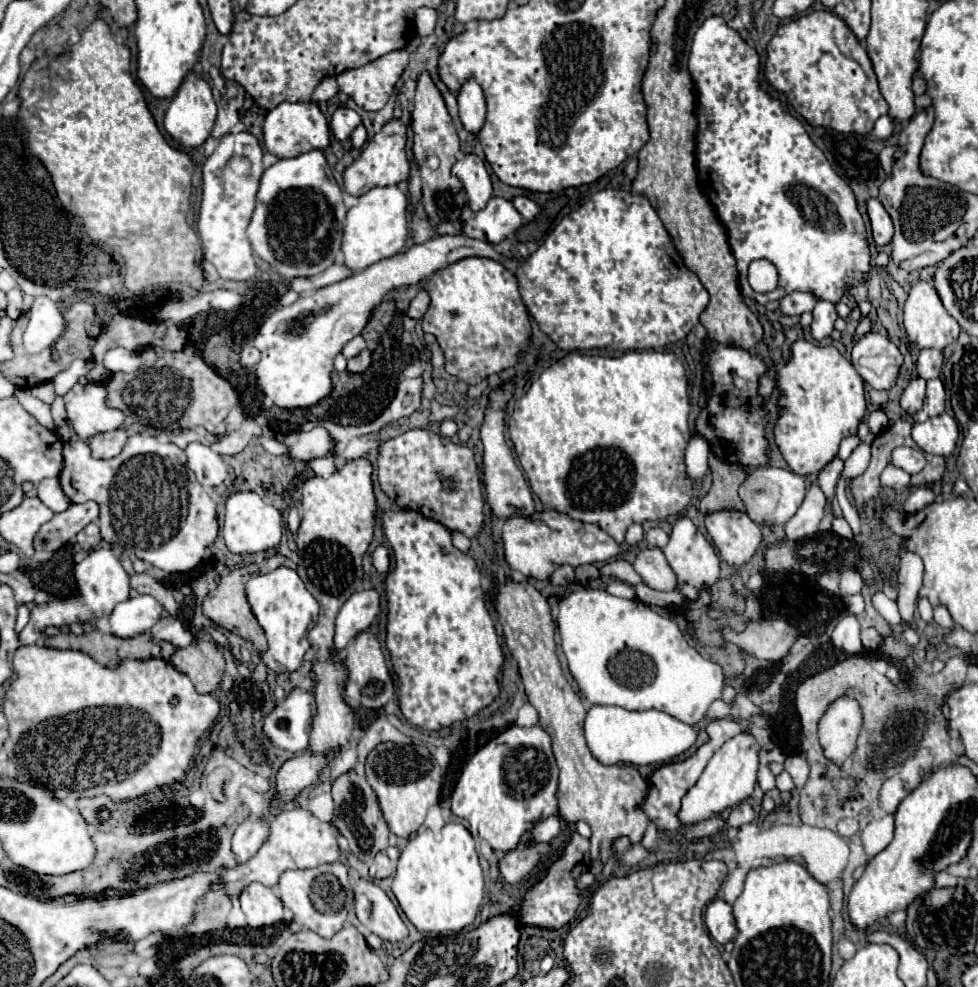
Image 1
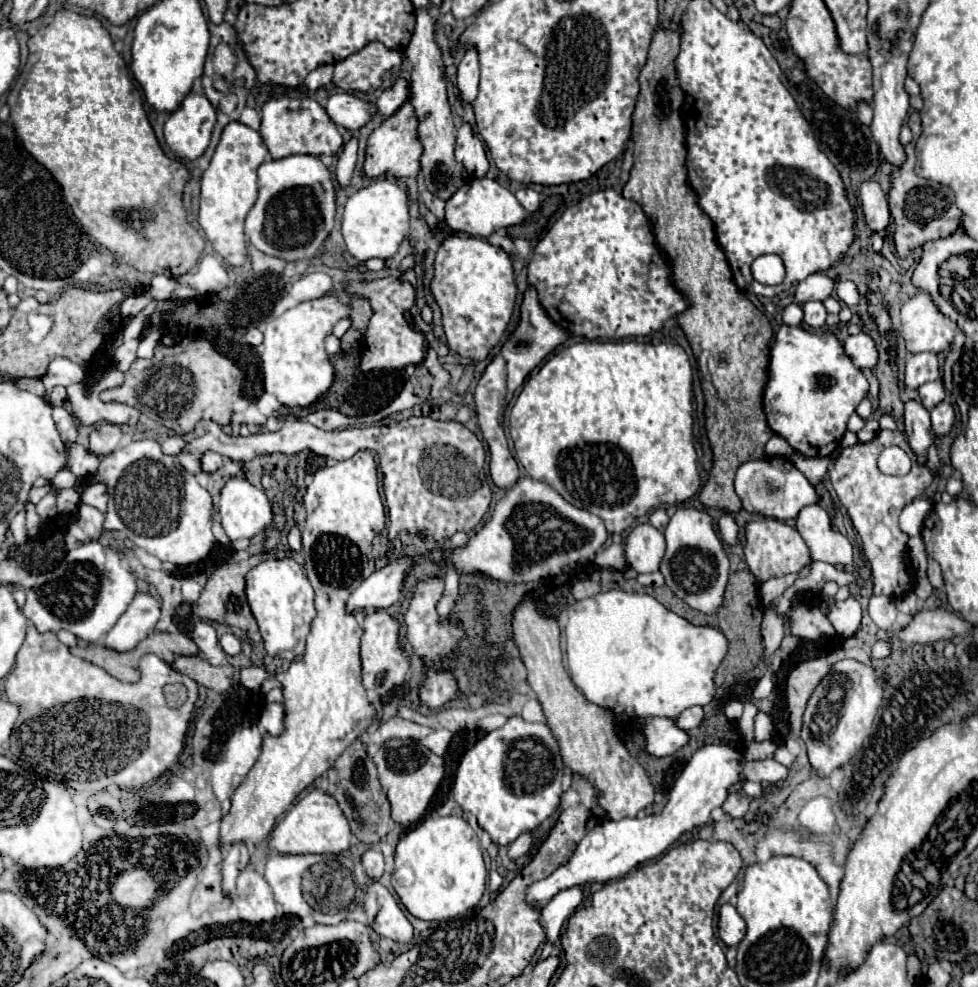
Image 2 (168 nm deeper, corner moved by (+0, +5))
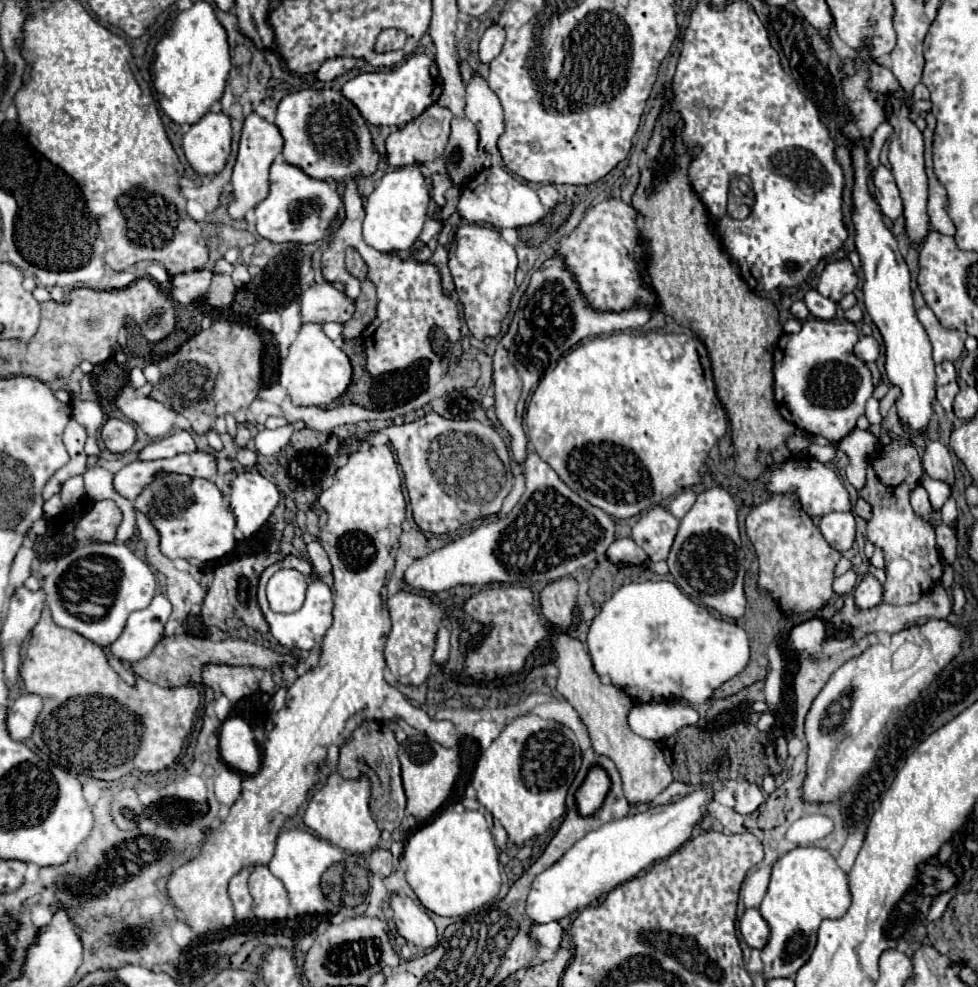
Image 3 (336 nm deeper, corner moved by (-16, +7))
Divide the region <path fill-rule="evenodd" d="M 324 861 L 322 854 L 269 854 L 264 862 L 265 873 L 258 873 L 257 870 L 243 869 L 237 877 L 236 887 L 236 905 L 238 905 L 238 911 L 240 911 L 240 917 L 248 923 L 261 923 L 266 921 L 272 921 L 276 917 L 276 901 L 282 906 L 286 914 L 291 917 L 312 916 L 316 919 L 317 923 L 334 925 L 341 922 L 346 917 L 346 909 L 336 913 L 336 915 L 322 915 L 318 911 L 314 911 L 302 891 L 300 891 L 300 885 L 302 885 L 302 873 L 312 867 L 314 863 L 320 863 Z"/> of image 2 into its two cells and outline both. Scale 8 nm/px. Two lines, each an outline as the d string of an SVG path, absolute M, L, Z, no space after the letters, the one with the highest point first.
M269 854L264 862L266 871L263 876L286 914L298 919L312 916L319 924L338 924L346 917L346 909L336 915L322 915L306 903L300 891L302 873L320 861L324 861L322 854Z
M243 869L237 877L236 905L240 917L248 923L272 921L276 917L276 900L263 874Z

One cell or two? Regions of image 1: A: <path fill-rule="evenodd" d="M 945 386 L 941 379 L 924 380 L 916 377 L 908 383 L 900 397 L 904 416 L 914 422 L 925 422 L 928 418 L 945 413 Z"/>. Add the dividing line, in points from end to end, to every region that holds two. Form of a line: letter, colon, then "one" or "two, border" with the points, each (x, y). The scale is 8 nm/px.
A: two, border (927, 380), (925, 382), (922, 406), (912, 418)

